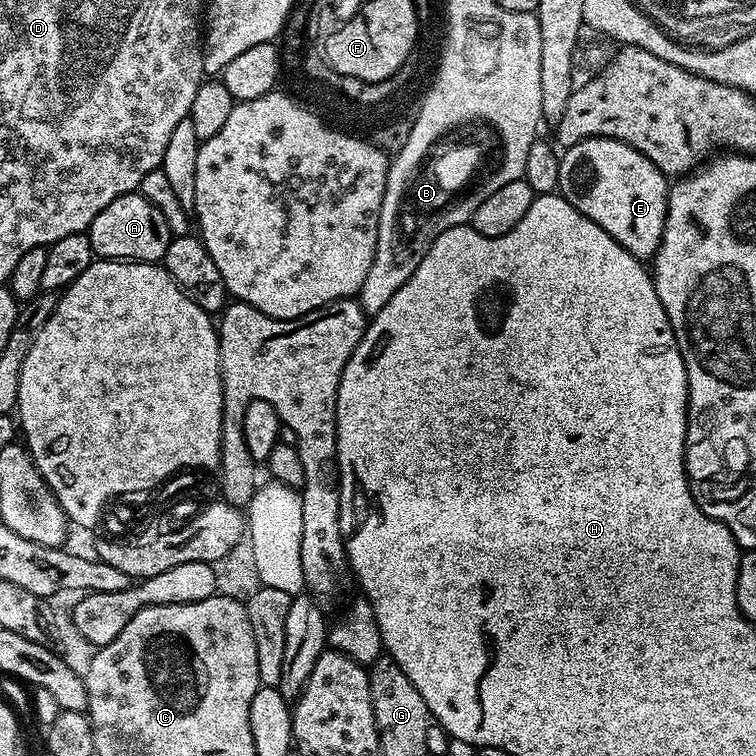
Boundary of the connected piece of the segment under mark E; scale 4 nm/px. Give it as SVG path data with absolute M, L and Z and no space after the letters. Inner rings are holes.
M595 136L563 149L558 170L559 195L583 216L598 222L641 262L656 255L666 226L669 177L624 140Z

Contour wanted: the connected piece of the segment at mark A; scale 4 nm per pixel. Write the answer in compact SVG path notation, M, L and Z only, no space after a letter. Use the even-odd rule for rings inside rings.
M139 191L114 198L114 202L94 218L87 234L97 257L125 262L163 261L166 246L173 237L170 226L166 226L166 218L162 218L162 213Z

